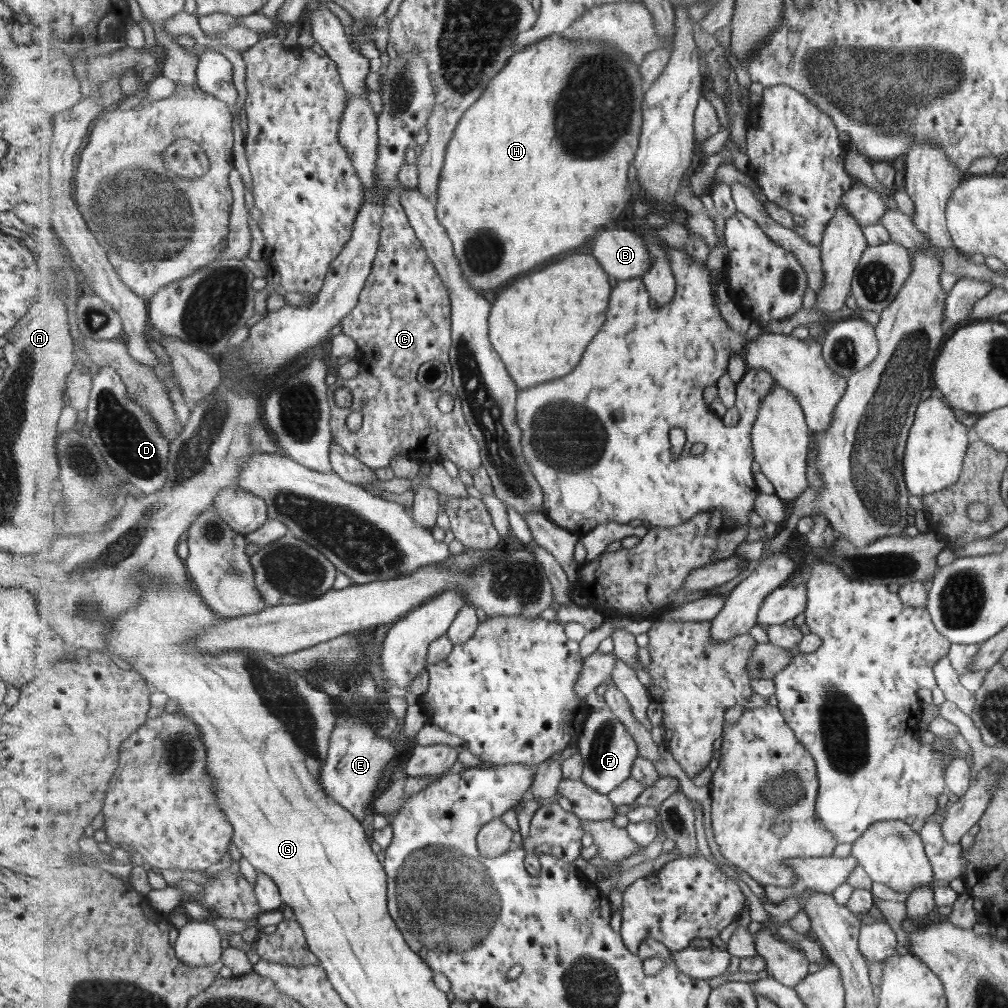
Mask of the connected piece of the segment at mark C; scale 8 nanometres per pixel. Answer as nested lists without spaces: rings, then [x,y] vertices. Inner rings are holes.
[[[391,192],[386,194],[384,198],[385,205],[385,214],[383,214],[381,226],[383,230],[381,232],[381,237],[379,237],[379,250],[372,268],[372,273],[367,279],[365,288],[360,294],[360,299],[358,305],[341,321],[340,326],[342,327],[342,332],[349,337],[355,340],[357,346],[361,350],[361,359],[360,364],[360,373],[359,376],[355,379],[346,380],[346,379],[337,379],[333,386],[330,386],[328,390],[328,395],[331,403],[331,428],[334,433],[334,440],[339,443],[345,450],[348,450],[349,454],[356,456],[361,462],[364,462],[367,466],[370,466],[372,469],[384,469],[398,457],[407,457],[410,459],[415,459],[419,462],[433,462],[435,460],[450,460],[453,462],[457,468],[462,468],[469,472],[471,476],[477,473],[477,470],[481,468],[483,464],[481,447],[479,442],[476,441],[475,435],[471,432],[471,427],[469,426],[466,414],[464,413],[463,407],[461,406],[460,400],[458,399],[458,390],[454,386],[453,373],[451,369],[448,371],[449,376],[447,378],[447,383],[437,390],[429,390],[427,387],[423,387],[421,382],[418,380],[418,372],[422,364],[429,362],[430,360],[440,360],[443,364],[446,364],[451,368],[450,364],[450,352],[453,345],[452,342],[452,329],[453,329],[453,318],[452,318],[452,300],[450,297],[450,290],[446,287],[446,282],[442,279],[442,275],[439,274],[439,271],[435,268],[434,262],[430,259],[430,255],[426,251],[426,246],[421,239],[418,238],[414,226],[411,226],[410,218],[402,205],[402,200],[400,199],[397,192]],[[347,387],[350,389],[352,394],[352,405],[347,408],[340,408],[336,406],[335,403],[335,394],[332,393],[333,389],[339,390],[339,388]],[[443,394],[451,395],[451,400],[453,406],[449,413],[443,413],[439,410],[439,400]],[[360,411],[363,416],[362,425],[360,429],[352,432],[347,428],[347,418],[351,412]]]

